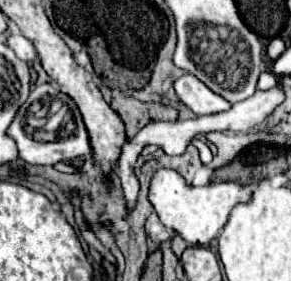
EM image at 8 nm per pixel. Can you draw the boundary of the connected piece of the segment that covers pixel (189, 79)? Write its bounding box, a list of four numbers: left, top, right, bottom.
[175,73,231,115]

